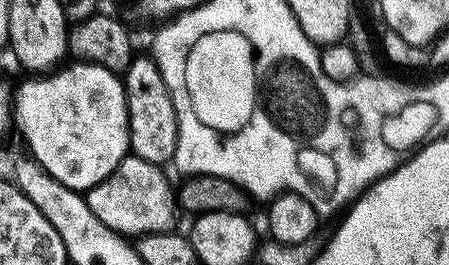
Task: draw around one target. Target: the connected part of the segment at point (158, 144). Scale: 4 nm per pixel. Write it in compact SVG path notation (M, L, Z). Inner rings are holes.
M150 57L132 58L122 80L127 95L127 127L131 131L130 154L150 163L170 164L177 149L177 113L159 66Z

